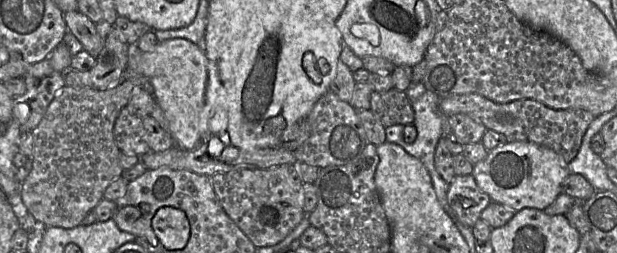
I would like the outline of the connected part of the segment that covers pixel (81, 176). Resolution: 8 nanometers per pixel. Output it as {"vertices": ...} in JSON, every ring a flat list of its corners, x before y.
{"vertices":[[127,66,117,83,112,88,98,90,89,87,74,88,65,85,60,91,57,92,54,99,47,107,40,123,31,131,33,134,32,167,30,172,22,180,19,190,19,196,24,208,37,221,42,222,47,227,59,226,64,228,72,228,82,224,82,220,86,214,93,210,97,203,103,198,105,189,123,174,124,169,121,166,119,159,121,150,118,148,114,140,114,124,121,110,128,105,130,97,133,94,135,88,143,86,144,80,146,80,144,76]]}

